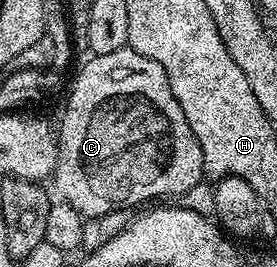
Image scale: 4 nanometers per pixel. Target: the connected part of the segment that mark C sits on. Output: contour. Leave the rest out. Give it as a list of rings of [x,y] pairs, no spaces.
[[[128,47],[119,51],[111,51],[111,55],[90,56],[88,60],[89,62],[78,71],[77,78],[73,81],[73,90],[69,93],[65,114],[61,117],[61,129],[59,125],[59,156],[55,182],[57,181],[57,189],[61,192],[58,193],[60,200],[71,203],[71,207],[78,209],[82,217],[88,219],[107,215],[107,211],[141,207],[146,203],[156,202],[153,201],[156,197],[173,197],[176,193],[178,196],[191,191],[191,187],[195,187],[195,183],[199,183],[206,176],[203,151],[187,123],[187,115],[183,115],[183,107],[179,107],[175,95],[171,95],[171,83],[167,83],[167,71],[163,71],[163,67],[159,67],[159,63],[155,63],[155,59],[151,59],[147,55],[139,55],[134,49]]]

